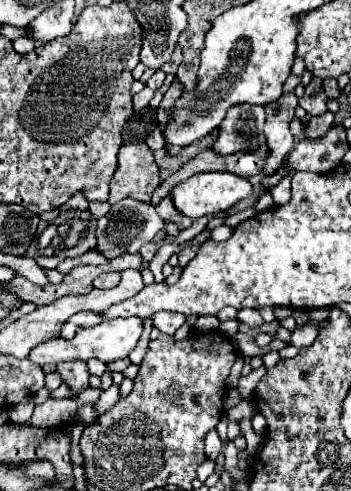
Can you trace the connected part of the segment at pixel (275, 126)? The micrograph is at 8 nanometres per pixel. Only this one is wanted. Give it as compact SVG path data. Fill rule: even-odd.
M284 94L280 100L266 106L266 142L272 150L268 162L264 166L264 174L274 174L284 168L290 150L294 148L294 136L290 134L290 122L294 118L294 108L298 106L298 98L294 94Z

